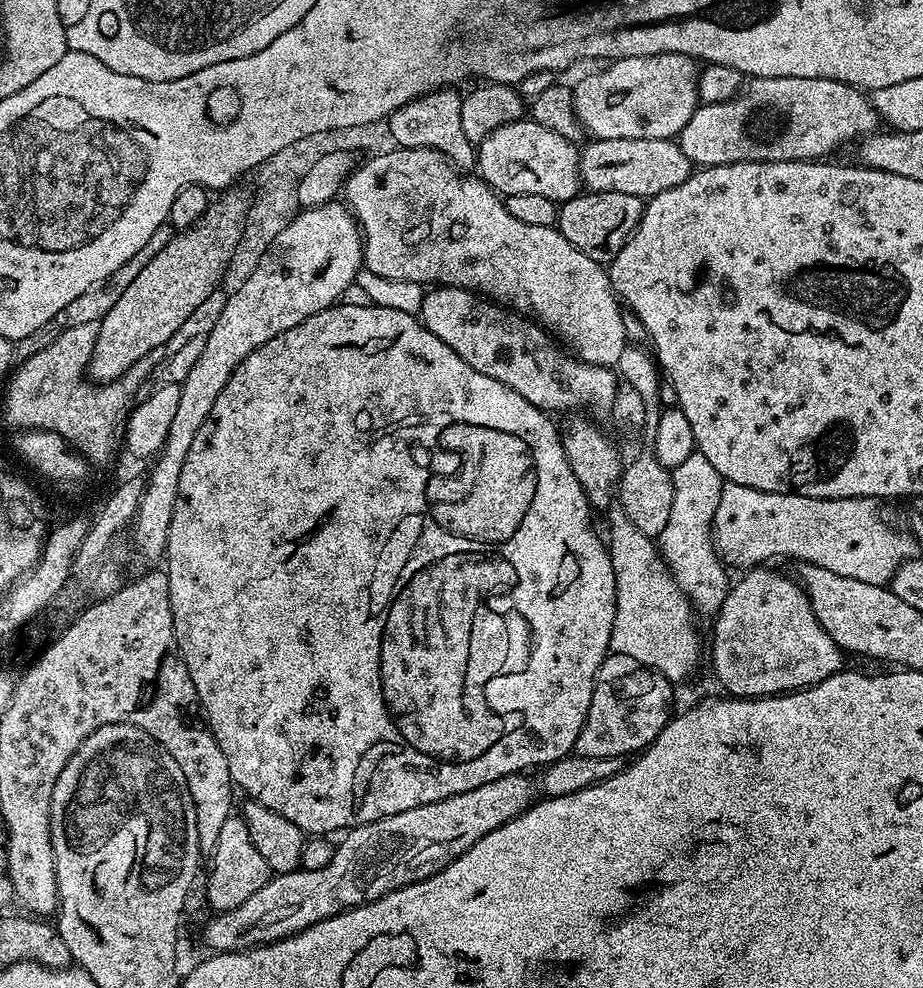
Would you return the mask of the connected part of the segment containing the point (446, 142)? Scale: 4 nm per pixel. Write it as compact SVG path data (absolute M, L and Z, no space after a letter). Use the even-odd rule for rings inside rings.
M452 86L437 88L435 92L428 92L424 96L419 96L417 100L411 100L406 106L390 113L386 117L386 126L390 130L390 134L394 134L394 142L402 148L433 148L441 152L447 160L450 160L455 168L461 170L475 169L478 164L478 148L477 145L470 142L470 138L466 138L465 132L462 131L464 96L456 92L459 91Z

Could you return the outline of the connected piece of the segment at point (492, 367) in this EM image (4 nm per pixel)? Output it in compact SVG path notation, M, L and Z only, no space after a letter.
M447 286L425 291L418 316L424 327L442 338L442 342L446 342L458 358L474 366L474 370L510 386L510 390L522 394L522 398L535 408L543 408L549 414L568 414L573 410L583 410L588 414L611 413L618 385L617 373L612 368L588 364L569 354L527 316L521 316L466 288Z

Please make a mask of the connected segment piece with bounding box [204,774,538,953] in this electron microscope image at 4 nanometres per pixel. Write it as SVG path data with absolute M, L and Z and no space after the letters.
M517 774L498 778L498 782L486 782L486 786L478 786L478 790L466 790L466 794L454 794L445 800L439 800L426 806L418 806L414 810L402 810L402 814L394 814L382 818L378 822L363 824L345 831L342 839L336 844L334 858L330 858L322 870L306 870L300 868L295 872L281 872L273 875L242 906L234 906L234 910L215 913L212 921L204 928L204 944L213 953L244 952L247 948L259 948L262 944L272 944L276 940L285 940L287 936L298 934L318 922L331 916L337 916L348 908L357 908L363 904L374 902L394 890L407 884L422 882L461 856L478 838L490 834L490 830L498 830L515 816L521 816L527 808L531 808L538 796L538 788L533 777L528 774Z

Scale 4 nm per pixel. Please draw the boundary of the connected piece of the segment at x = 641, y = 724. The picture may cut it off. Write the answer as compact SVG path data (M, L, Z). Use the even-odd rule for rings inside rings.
M626 654L605 656L592 687L590 710L576 739L575 755L625 758L643 752L668 724L673 711L672 692L674 685L652 668L642 666L642 662L626 658Z

